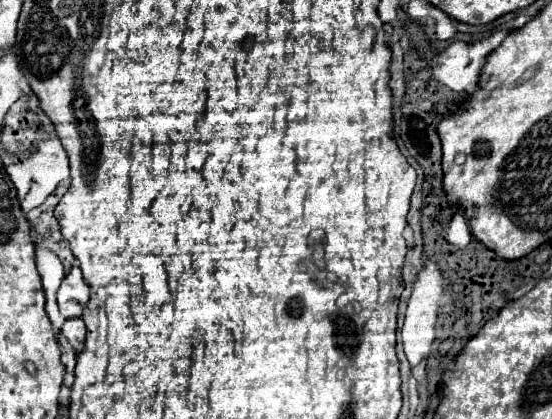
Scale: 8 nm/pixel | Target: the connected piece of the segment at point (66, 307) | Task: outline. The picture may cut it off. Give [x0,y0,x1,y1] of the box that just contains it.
[57,265,89,319]

